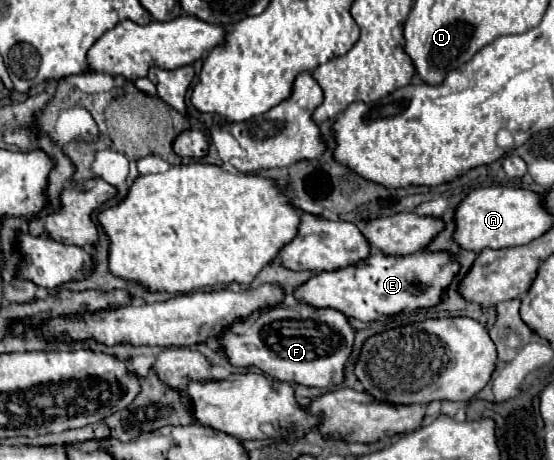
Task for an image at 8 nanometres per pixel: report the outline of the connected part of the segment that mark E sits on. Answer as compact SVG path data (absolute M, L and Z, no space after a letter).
M375 250L359 266L347 266L335 272L321 272L309 278L295 290L295 298L303 298L315 308L335 308L349 318L361 322L375 322L377 316L393 316L399 312L413 312L419 308L437 306L451 286L461 264L449 252L415 252L407 256L387 256Z

